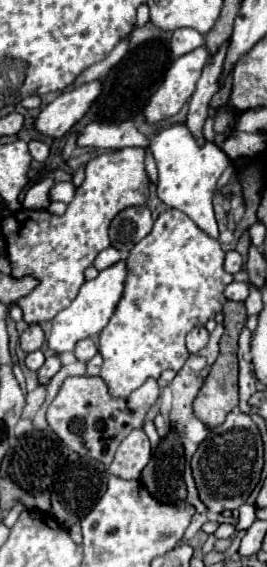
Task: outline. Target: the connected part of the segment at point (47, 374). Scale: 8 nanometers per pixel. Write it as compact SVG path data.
M48 354L44 366L38 370L38 384L46 386L50 382L50 378L60 370L60 358L56 354Z

